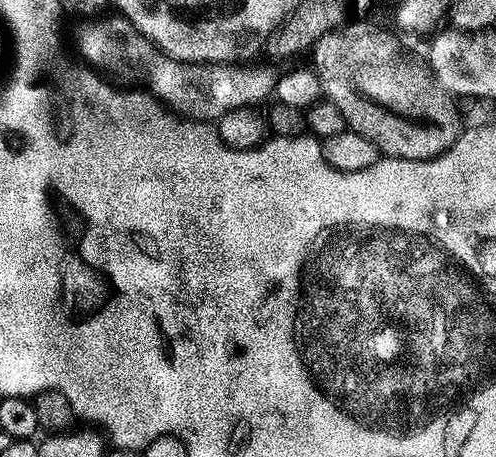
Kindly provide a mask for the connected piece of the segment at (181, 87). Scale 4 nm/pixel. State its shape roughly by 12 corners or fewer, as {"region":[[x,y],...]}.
{"region":[[128,18],[75,42],[92,71],[130,78],[176,115],[211,124],[274,95],[278,69],[182,62]]}

